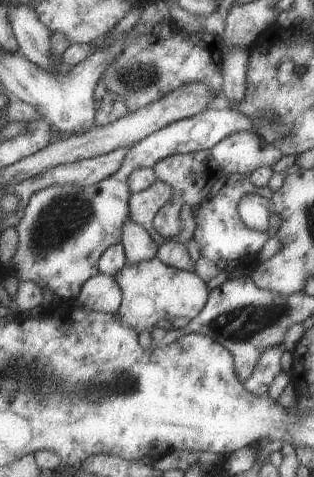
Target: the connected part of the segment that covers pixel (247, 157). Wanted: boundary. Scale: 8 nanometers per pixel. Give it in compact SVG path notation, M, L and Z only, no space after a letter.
M241 130L219 140L211 149L213 159L227 174L251 175L261 166L275 165L284 155L253 130Z

